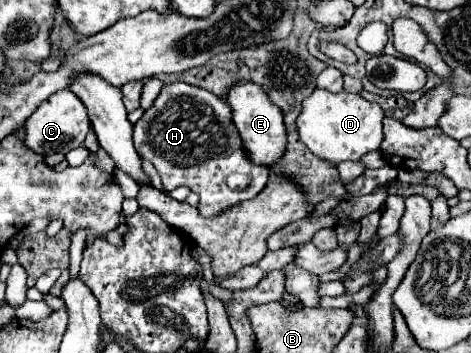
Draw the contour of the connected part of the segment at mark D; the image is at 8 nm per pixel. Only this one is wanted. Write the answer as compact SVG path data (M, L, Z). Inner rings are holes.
M317 88L309 98L297 118L299 136L305 146L321 160L337 166L345 160L359 162L367 152L379 150L383 142L383 108L377 102L367 102L359 94L339 92L329 94Z

